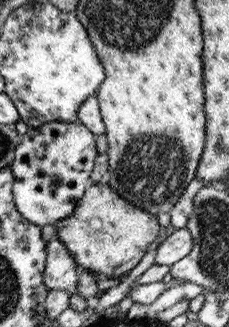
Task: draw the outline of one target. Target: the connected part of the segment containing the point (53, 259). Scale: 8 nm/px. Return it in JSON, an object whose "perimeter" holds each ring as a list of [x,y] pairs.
{"perimeter":[[[51,238],[46,244],[46,266],[43,283],[48,288],[68,291],[70,307],[75,311],[85,311],[87,303],[76,293],[77,280],[81,269],[71,257],[65,244],[59,238]]]}

